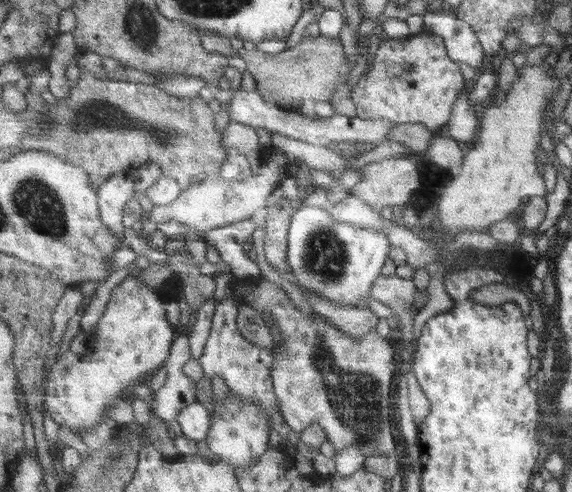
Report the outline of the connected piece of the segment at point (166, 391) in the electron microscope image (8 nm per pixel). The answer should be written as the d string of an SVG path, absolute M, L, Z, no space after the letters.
M173 356L171 380L158 390L152 405L153 409L163 420L168 422L178 420L179 415L197 399L197 383L193 382L183 370L177 368L177 360Z

